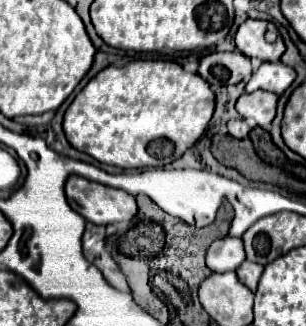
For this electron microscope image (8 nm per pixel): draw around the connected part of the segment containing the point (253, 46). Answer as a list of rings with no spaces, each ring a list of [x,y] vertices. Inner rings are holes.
[[[247,19],[245,23],[239,25],[235,35],[235,45],[245,57],[249,59],[257,57],[261,61],[277,61],[285,53],[283,39],[277,33],[275,25],[257,19]],[[271,33],[275,35],[275,41],[269,41]]]

